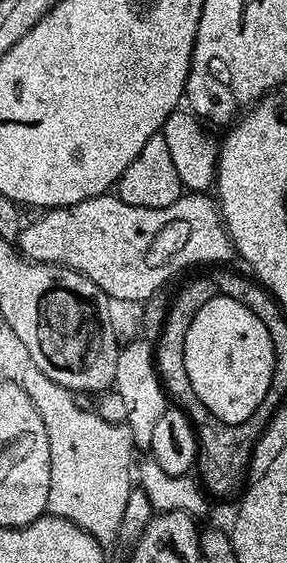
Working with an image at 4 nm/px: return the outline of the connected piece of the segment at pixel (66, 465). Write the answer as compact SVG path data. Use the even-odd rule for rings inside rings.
M38 369L25 371L20 383L24 391L28 391L28 399L36 403L36 411L40 411L40 419L44 419L44 431L48 431L50 486L47 510L55 517L67 517L72 523L91 533L99 543L113 542L118 535L120 519L124 519L124 506L128 504L132 488L130 468L134 465L136 446L129 428L122 423L113 425L112 422L81 409L73 392L60 387L60 383L48 379L48 375Z

